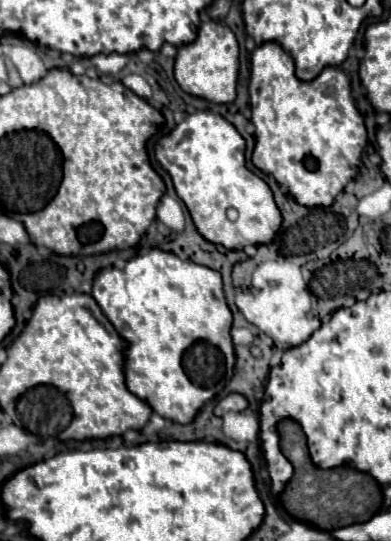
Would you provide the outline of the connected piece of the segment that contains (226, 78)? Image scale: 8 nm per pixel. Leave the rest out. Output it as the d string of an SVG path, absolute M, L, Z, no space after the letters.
M218 21L202 23L196 41L178 47L174 75L178 85L194 97L202 97L212 103L234 101L238 77L238 43L230 27L222 27Z

